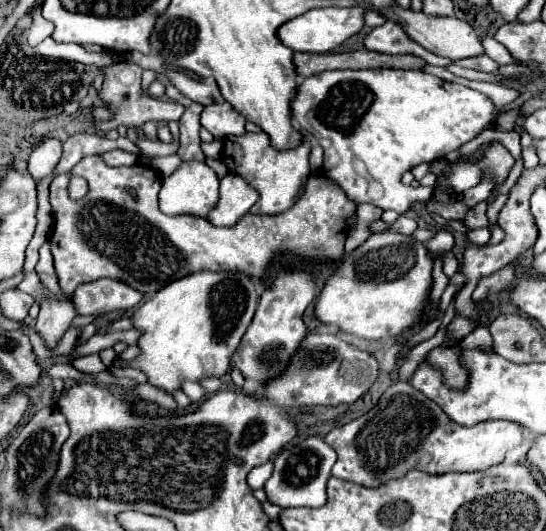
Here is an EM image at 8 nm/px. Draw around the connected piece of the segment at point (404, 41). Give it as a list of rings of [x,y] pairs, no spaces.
[[[387,20],[383,26],[373,28],[371,34],[365,38],[365,48],[375,50],[375,52],[383,52],[383,54],[415,54],[415,56],[423,58],[427,64],[435,64],[435,66],[449,66],[451,64],[449,58],[435,56],[433,52],[429,52],[423,46],[419,46],[417,42],[413,42],[405,34],[403,26],[395,20]]]

